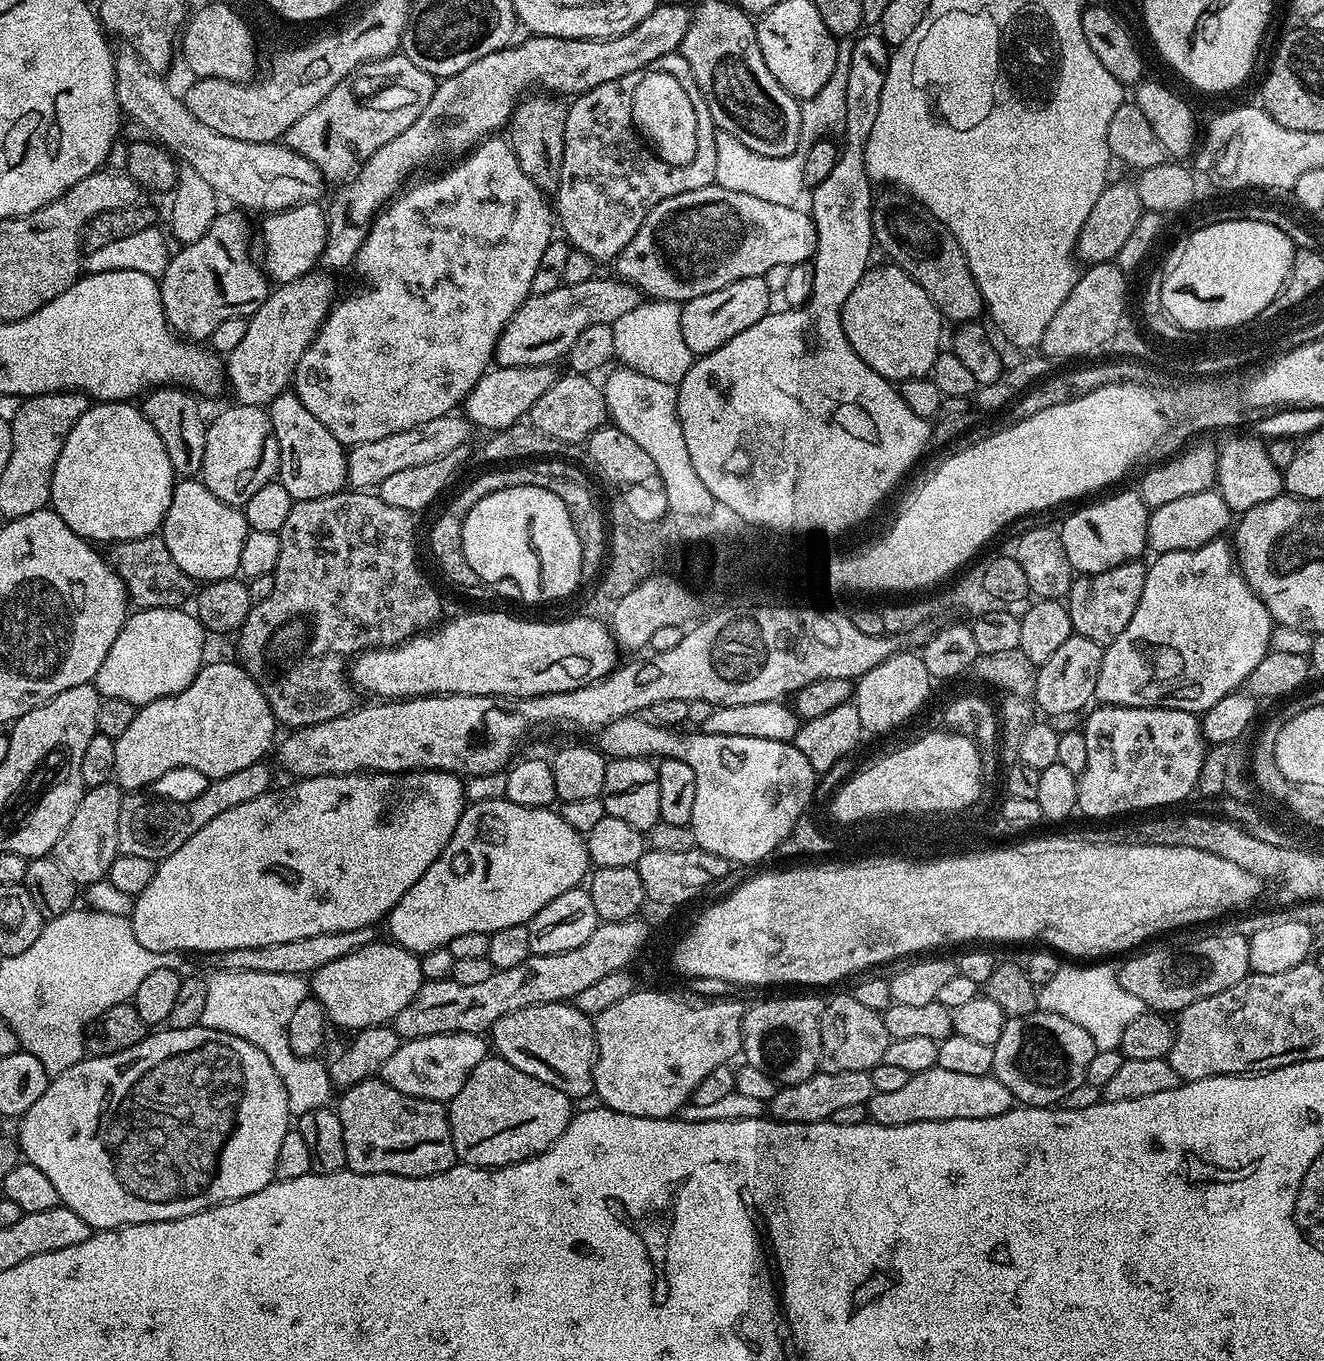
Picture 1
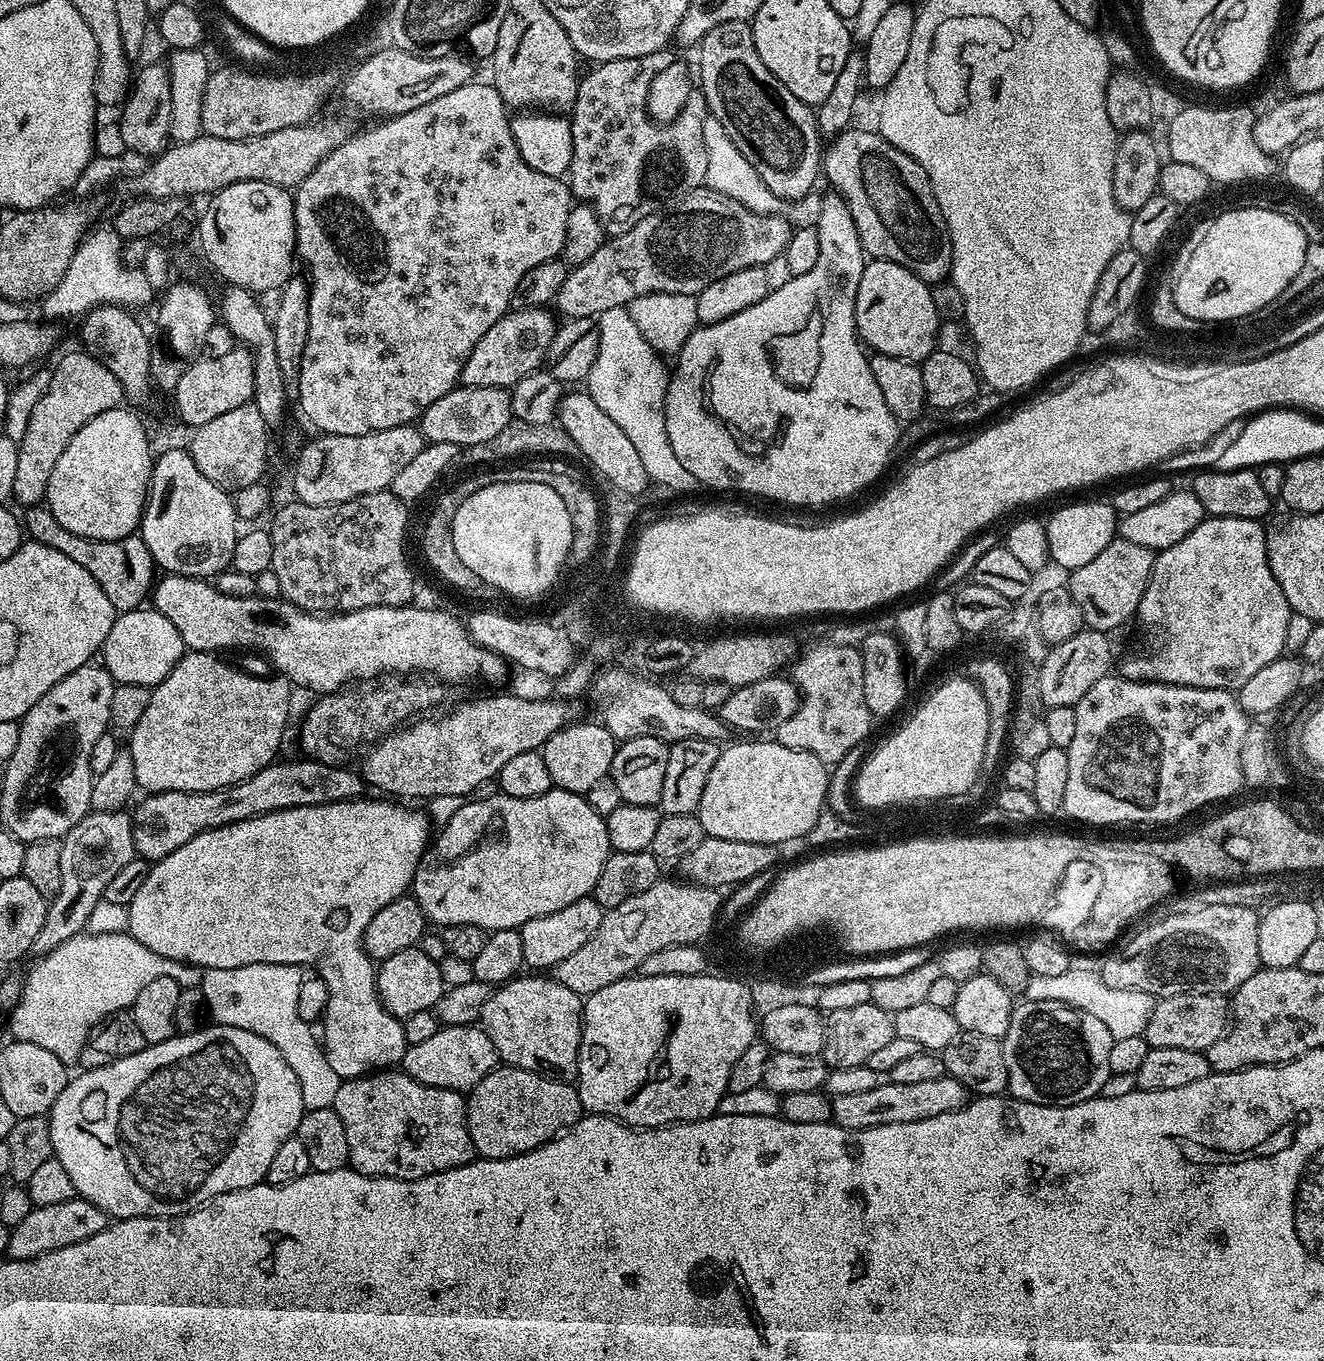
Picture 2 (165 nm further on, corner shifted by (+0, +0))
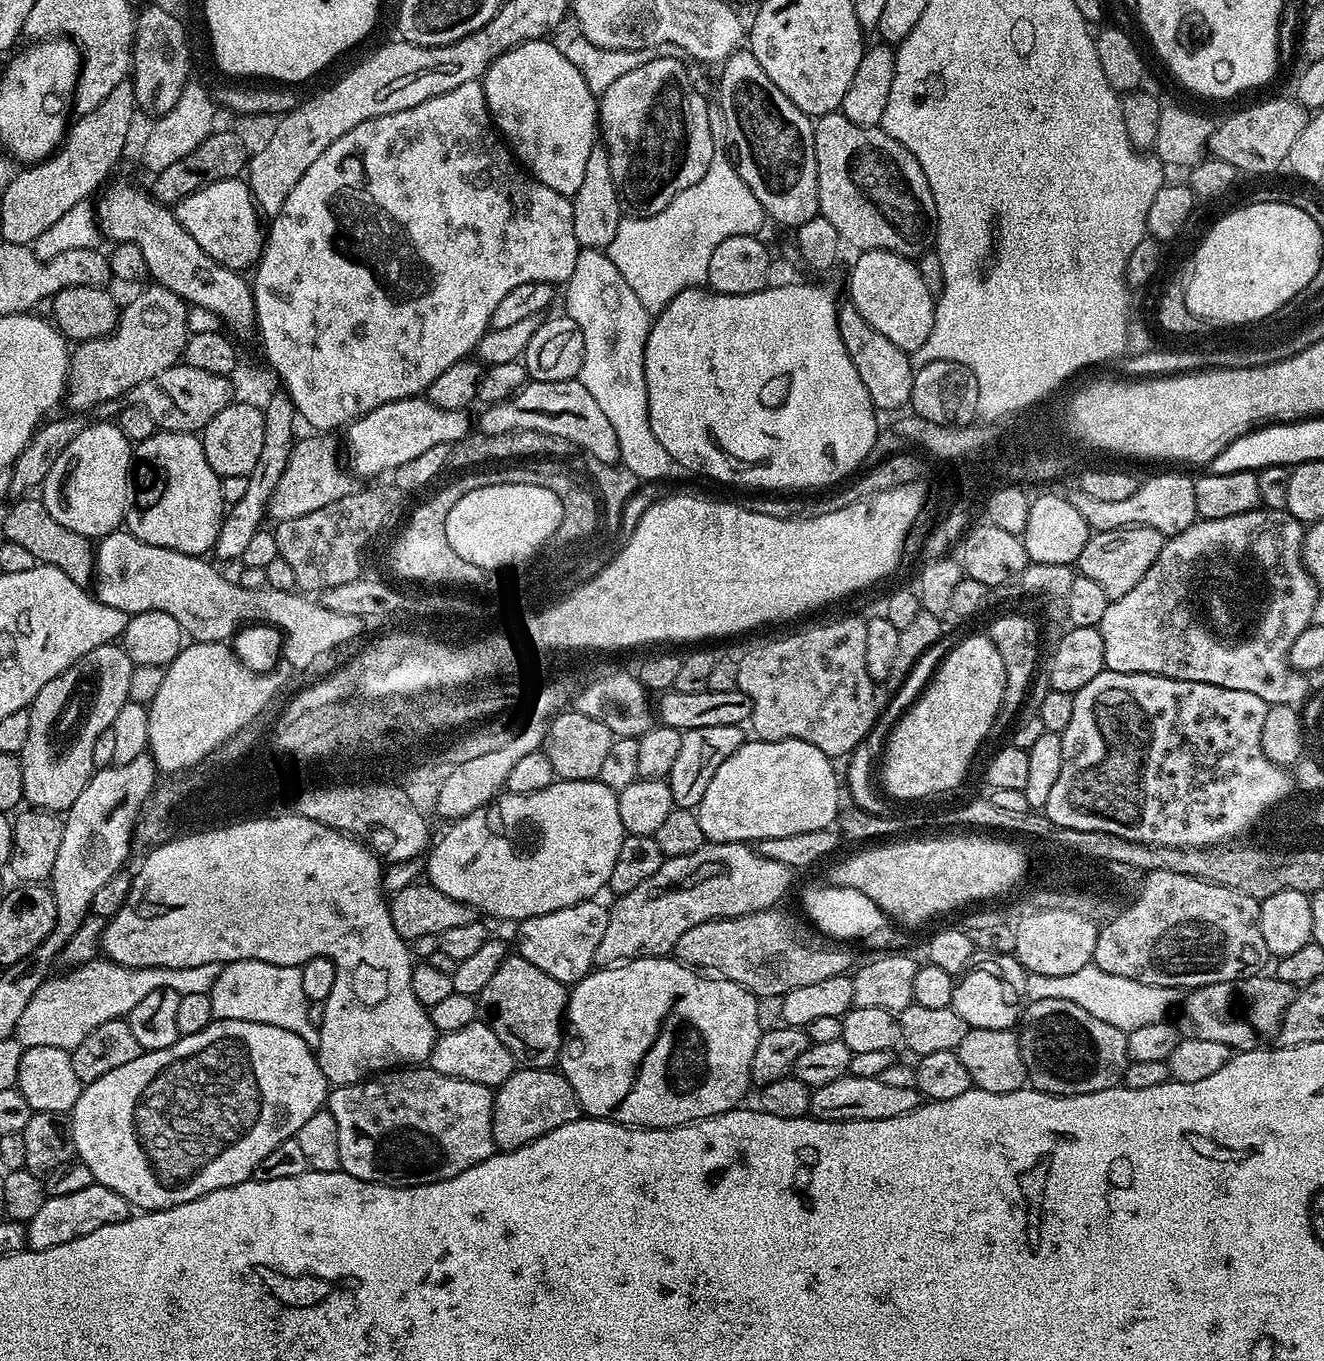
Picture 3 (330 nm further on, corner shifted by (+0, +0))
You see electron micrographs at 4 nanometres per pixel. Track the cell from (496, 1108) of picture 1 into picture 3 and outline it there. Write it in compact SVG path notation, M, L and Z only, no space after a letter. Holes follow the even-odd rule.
M517 1067L496 1089L492 1098L492 1125L494 1142L502 1152L512 1152L526 1146L566 1122L581 1119L580 1103L574 1094L574 1086L558 1070L552 1068Z

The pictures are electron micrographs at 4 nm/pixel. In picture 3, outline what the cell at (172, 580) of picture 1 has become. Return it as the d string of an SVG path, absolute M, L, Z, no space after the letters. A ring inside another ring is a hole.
M20 498L16 505L4 516L4 540L16 542L28 553L34 554L37 562L58 566L70 582L78 582L78 586L88 588L94 576L94 544L89 537L82 534L74 534L74 530L66 530L62 522L54 522L46 510L43 499L28 500L32 498Z

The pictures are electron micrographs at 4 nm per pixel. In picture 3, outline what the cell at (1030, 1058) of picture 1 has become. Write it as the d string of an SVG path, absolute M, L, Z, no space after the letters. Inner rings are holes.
M1062 998L1031 1001L1020 1013L1018 1035L1022 1062L1028 1075L1027 1083L1037 1092L1045 1092L1051 1096L1081 1096L1115 1088L1121 1083L1124 1070L1130 1063L1126 1050L1128 1033L1110 1026L1110 1022L1094 1018L1094 1014L1086 1014L1086 1010L1082 1010L1082 1006L1074 1006L1074 1002L1062 1002Z

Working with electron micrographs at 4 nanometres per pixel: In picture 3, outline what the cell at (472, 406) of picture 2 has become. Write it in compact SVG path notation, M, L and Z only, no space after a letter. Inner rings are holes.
M423 395L411 396L398 402L386 402L386 406L378 406L378 410L370 410L370 414L347 425L347 463L357 477L376 478L379 477L376 476L379 472L391 473L402 466L402 462L411 462L418 458L418 454L423 454L433 446L451 446L465 440L474 428L473 421L472 424L468 421L468 415L465 410L442 410Z

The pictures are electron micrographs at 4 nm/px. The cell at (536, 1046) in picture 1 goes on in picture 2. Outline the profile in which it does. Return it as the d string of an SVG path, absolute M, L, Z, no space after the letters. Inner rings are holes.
M521 974L514 980L507 980L489 995L486 1006L480 1011L479 1027L494 1042L497 1057L509 1068L521 1068L527 1072L539 1072L542 1076L563 1078L572 1082L578 1070L578 1054L582 1042L584 1025L584 1000L574 990L562 986L548 974Z

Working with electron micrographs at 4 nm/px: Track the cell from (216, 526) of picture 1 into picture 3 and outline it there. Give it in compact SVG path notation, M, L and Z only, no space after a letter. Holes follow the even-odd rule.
M158 430L141 444L135 445L134 460L138 465L141 492L131 497L126 517L127 531L131 532L134 538L150 546L162 546L182 554L207 557L215 549L218 532L224 521L226 505L220 489L221 477L216 475L210 462L206 462L203 439L195 432Z

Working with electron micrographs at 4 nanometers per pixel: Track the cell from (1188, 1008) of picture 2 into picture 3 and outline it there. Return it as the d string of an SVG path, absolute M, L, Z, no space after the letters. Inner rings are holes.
M1268 974L1234 982L1214 982L1210 986L1191 989L1185 995L1188 997L1179 1001L1174 1023L1183 1038L1222 1042L1222 1046L1236 1052L1249 1052L1277 1039L1280 1024L1297 991L1294 986Z

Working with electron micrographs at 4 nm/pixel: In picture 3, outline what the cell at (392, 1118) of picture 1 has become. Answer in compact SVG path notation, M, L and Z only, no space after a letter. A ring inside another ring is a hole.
M401 1066L395 1070L373 1075L369 1079L360 1081L359 1084L342 1084L333 1087L328 1094L326 1110L334 1118L335 1125L338 1126L340 1171L359 1180L385 1184L391 1188L418 1186L419 1184L429 1184L430 1182L454 1178L458 1174L462 1174L462 1170L470 1170L470 1166L478 1166L478 1162L490 1158L497 1151L494 1142L494 1126L492 1125L493 1095L493 1089L487 1088L485 1084L466 1082L462 1078L450 1078L446 1074L438 1074L431 1066Z

